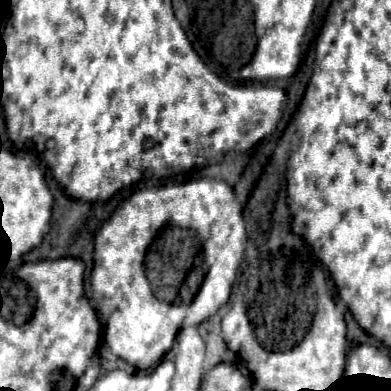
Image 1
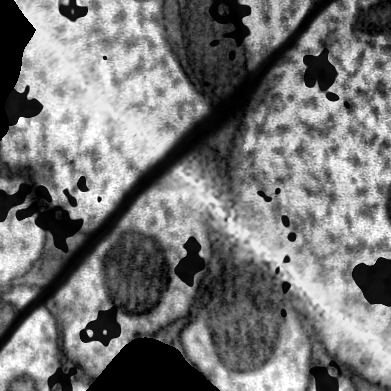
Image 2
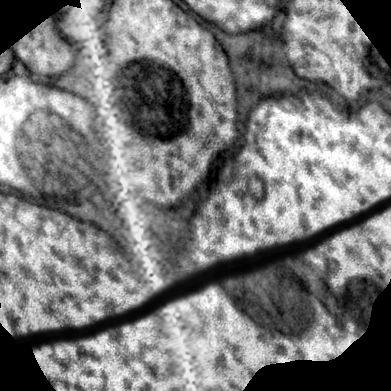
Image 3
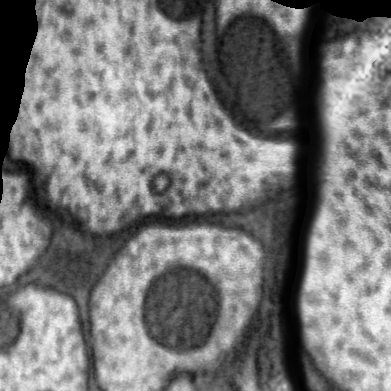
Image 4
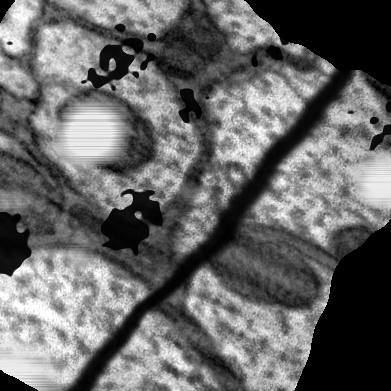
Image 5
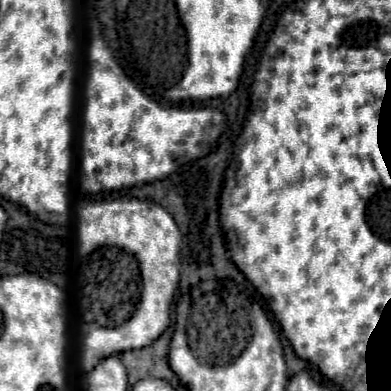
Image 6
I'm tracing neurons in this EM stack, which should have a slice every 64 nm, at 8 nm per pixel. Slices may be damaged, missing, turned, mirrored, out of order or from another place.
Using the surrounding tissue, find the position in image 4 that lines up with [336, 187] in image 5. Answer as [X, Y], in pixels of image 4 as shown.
[133, 39]

